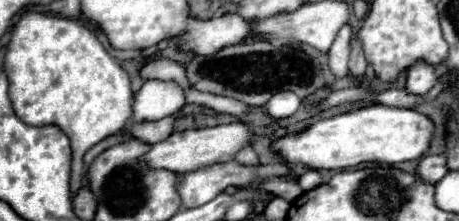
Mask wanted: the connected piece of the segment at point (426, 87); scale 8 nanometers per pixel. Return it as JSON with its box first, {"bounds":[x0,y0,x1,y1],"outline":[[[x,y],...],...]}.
{"bounds":[407,62,437,94],"outline":[[[419,62],[407,70],[407,90],[411,94],[425,94],[435,86],[435,82],[437,76],[431,64]]]}

